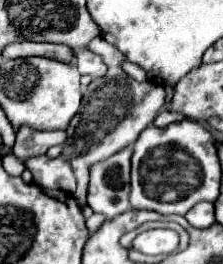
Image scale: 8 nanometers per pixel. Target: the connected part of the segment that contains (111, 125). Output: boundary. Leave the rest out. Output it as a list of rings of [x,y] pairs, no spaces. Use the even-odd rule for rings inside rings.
[[[97,36],[87,44],[87,48],[101,54],[109,70],[103,78],[95,78],[87,86],[81,100],[81,108],[67,128],[67,142],[63,144],[61,156],[65,160],[71,160],[71,166],[75,168],[77,190],[73,196],[81,208],[87,206],[87,168],[95,160],[103,160],[105,156],[119,152],[119,148],[133,144],[139,138],[139,132],[147,128],[155,120],[157,112],[165,106],[165,88],[153,82],[137,82],[131,76],[127,76],[121,68],[125,56],[113,44]]]

